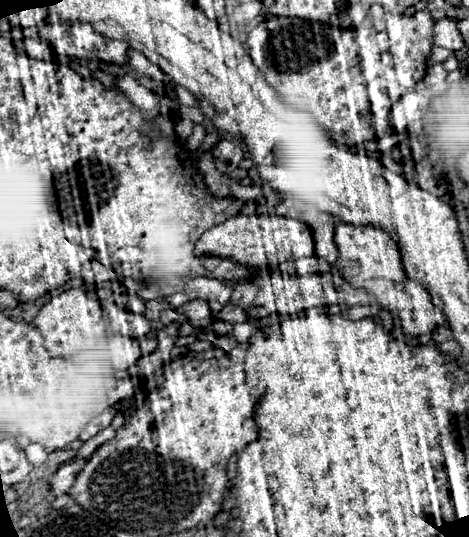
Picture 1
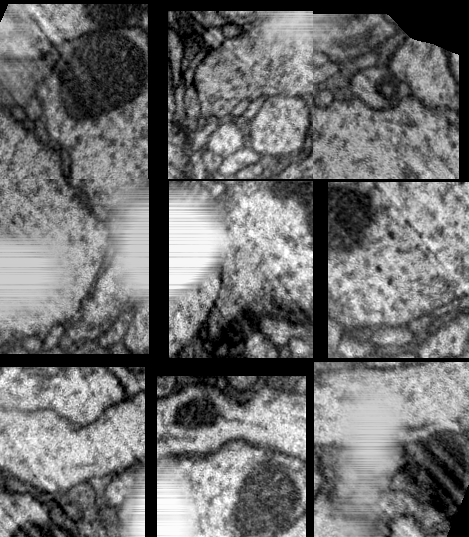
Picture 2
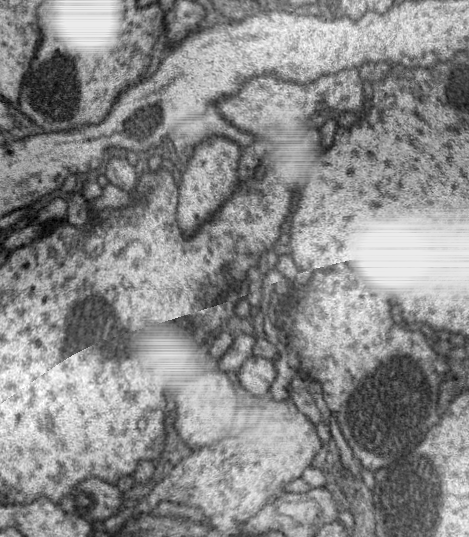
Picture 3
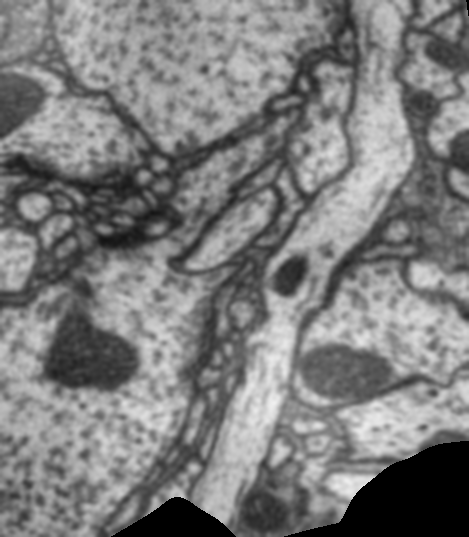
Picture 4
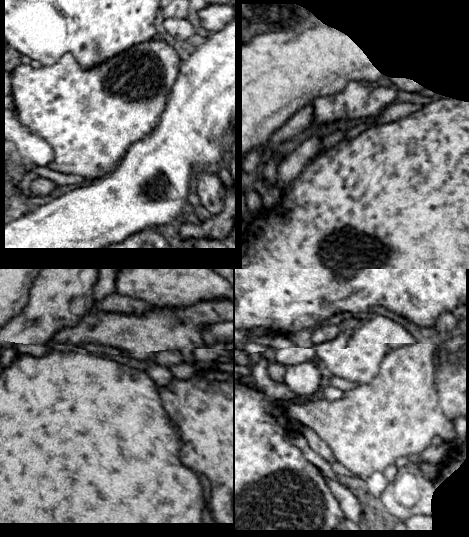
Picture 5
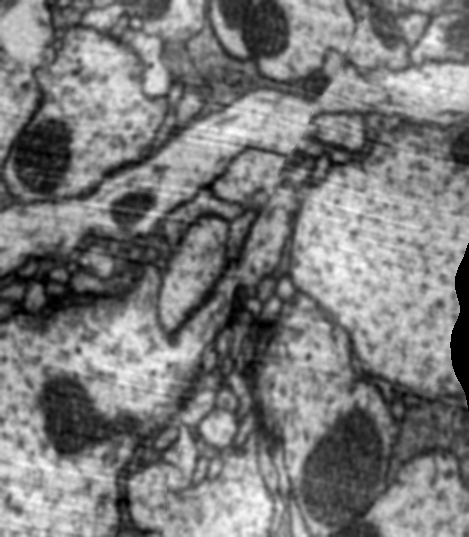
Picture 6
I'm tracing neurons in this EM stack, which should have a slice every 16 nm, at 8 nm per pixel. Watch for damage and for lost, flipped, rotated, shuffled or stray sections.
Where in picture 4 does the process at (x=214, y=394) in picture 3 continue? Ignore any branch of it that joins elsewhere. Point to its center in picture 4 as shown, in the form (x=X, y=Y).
(x=5, y=257)

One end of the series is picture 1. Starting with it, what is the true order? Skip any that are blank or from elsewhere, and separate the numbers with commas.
1, 5, 4, 6, 2, 3

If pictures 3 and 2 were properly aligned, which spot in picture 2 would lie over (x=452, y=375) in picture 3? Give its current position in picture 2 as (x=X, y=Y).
(x=34, y=79)

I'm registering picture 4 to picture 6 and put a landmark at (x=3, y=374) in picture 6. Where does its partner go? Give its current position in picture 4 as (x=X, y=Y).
(x=138, y=420)

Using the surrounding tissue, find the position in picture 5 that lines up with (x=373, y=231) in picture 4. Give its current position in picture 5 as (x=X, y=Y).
(x=63, y=195)

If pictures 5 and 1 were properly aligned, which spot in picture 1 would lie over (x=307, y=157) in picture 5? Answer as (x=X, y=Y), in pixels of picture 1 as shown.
(x=127, y=90)

